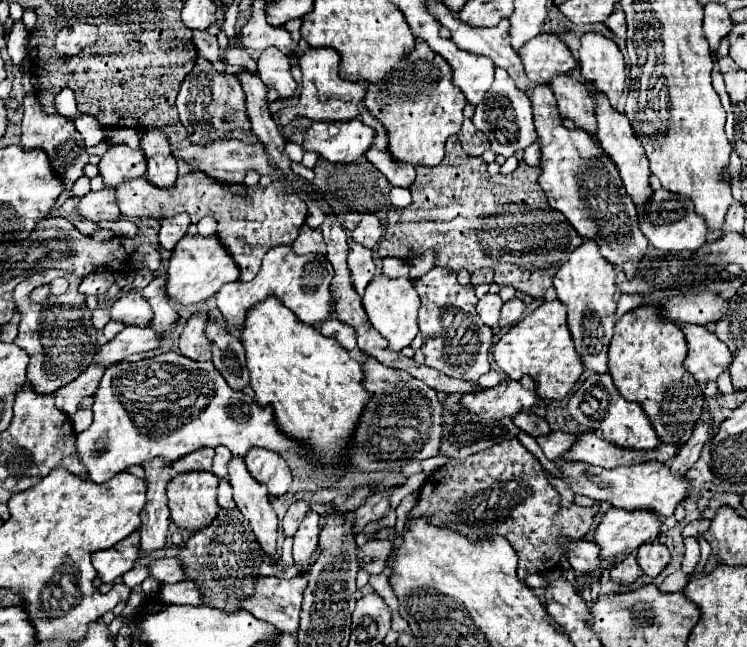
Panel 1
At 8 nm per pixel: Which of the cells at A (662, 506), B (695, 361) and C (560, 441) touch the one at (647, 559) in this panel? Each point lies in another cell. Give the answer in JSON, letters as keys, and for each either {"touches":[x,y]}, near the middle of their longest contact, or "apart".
{"A":"apart","B":"apart","C":"apart"}

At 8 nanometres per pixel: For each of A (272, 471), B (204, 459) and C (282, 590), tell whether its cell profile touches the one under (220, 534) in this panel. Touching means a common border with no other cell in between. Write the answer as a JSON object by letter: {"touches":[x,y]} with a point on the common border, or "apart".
{"A":"apart","B":"apart","C":{"touches":[248,594]}}

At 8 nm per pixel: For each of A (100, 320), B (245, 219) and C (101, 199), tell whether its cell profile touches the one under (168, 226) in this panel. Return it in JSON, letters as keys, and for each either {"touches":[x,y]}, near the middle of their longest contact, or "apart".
{"A":"apart","B":{"touches":[177,214]},"C":"apart"}

